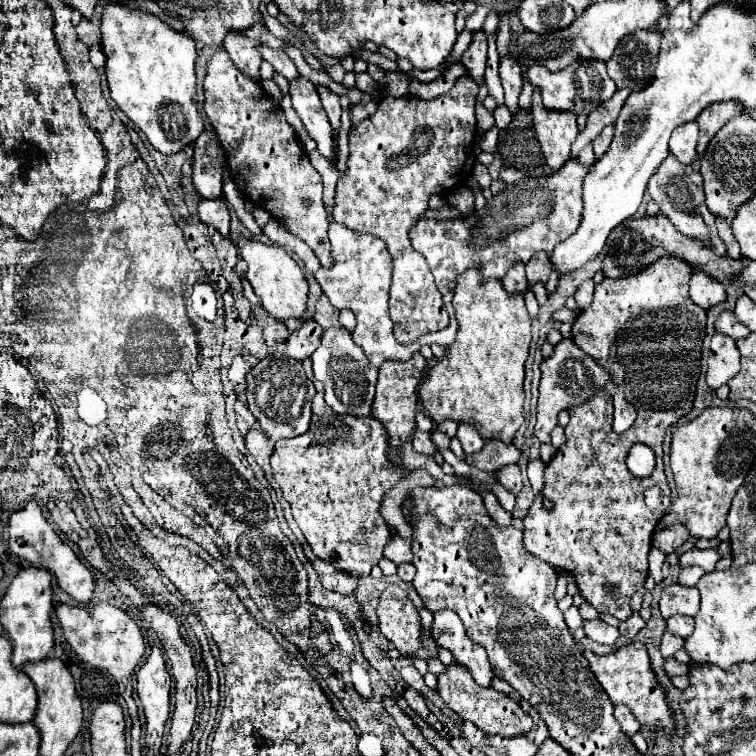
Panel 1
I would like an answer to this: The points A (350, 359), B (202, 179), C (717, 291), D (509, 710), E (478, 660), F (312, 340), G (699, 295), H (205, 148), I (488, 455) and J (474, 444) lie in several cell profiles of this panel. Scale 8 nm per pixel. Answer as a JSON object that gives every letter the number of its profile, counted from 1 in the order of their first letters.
{"A":1,"B":2,"C":3,"D":4,"E":5,"F":6,"G":3,"H":2,"I":7,"J":8}

